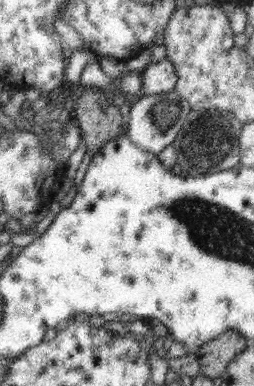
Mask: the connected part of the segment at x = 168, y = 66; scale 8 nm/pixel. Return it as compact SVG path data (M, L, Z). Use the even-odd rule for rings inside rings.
M168 59L151 63L141 72L142 91L144 95L175 90L177 83L176 71Z

